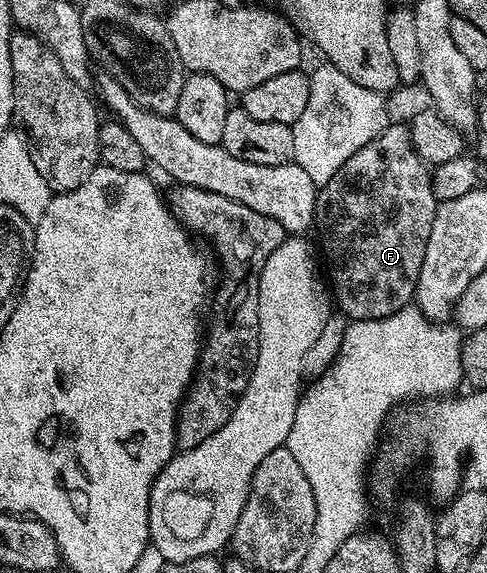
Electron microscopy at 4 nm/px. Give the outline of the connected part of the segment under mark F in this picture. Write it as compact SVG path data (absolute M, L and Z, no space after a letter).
M391 122L380 134L372 137L372 141L368 141L368 145L356 149L356 153L352 153L352 157L348 157L348 161L344 161L344 165L340 165L338 172L326 182L326 186L317 192L317 202L319 204L327 203L326 211L319 210L317 212L316 227L323 231L322 251L326 254L326 267L330 270L331 280L329 279L329 282L332 284L332 295L337 306L339 303L342 306L343 313L350 315L351 320L383 319L392 313L396 313L401 307L407 306L414 299L414 291L418 288L418 278L424 261L424 253L428 249L428 237L432 237L432 221L436 217L440 202L432 189L431 174L431 168L420 158L412 145L409 126L405 122Z

